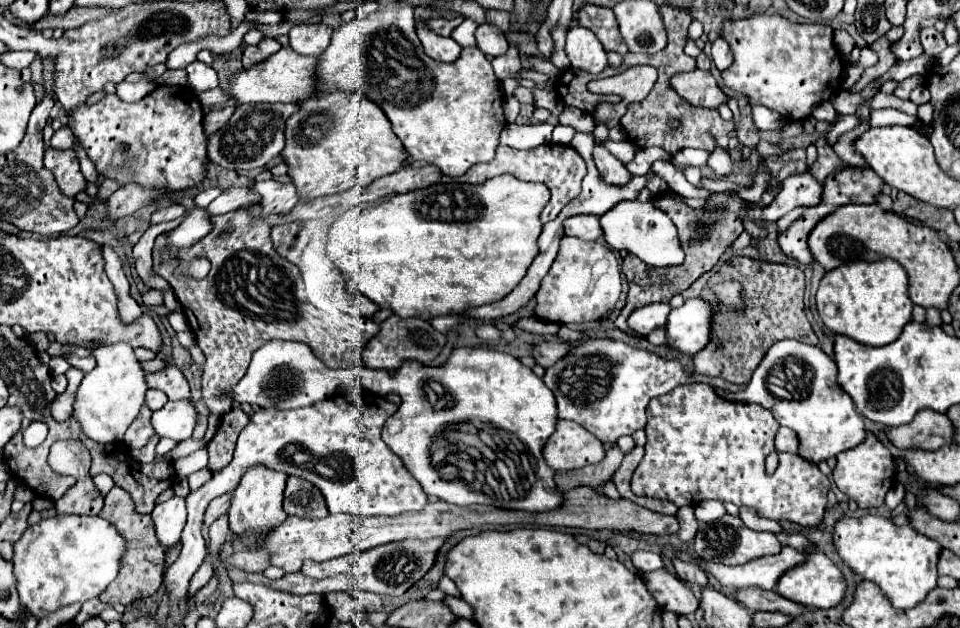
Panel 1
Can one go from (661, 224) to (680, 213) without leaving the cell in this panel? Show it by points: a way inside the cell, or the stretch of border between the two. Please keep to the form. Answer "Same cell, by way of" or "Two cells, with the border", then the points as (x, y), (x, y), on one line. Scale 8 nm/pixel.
Two cells, with the border (629, 253), (636, 255), (644, 264), (654, 268), (677, 266), (684, 261), (684, 251), (681, 247), (675, 224), (652, 201)

